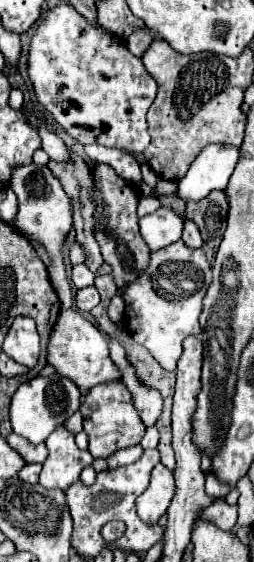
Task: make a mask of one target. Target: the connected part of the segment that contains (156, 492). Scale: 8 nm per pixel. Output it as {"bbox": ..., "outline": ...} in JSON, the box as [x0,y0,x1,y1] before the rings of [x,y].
{"bbox":[136,463,176,525],"outline":[[[158,463],[152,471],[150,487],[136,501],[140,519],[148,525],[158,523],[158,519],[168,511],[168,505],[174,497],[174,489],[176,485],[174,485],[172,471],[166,469],[162,463]]]}

